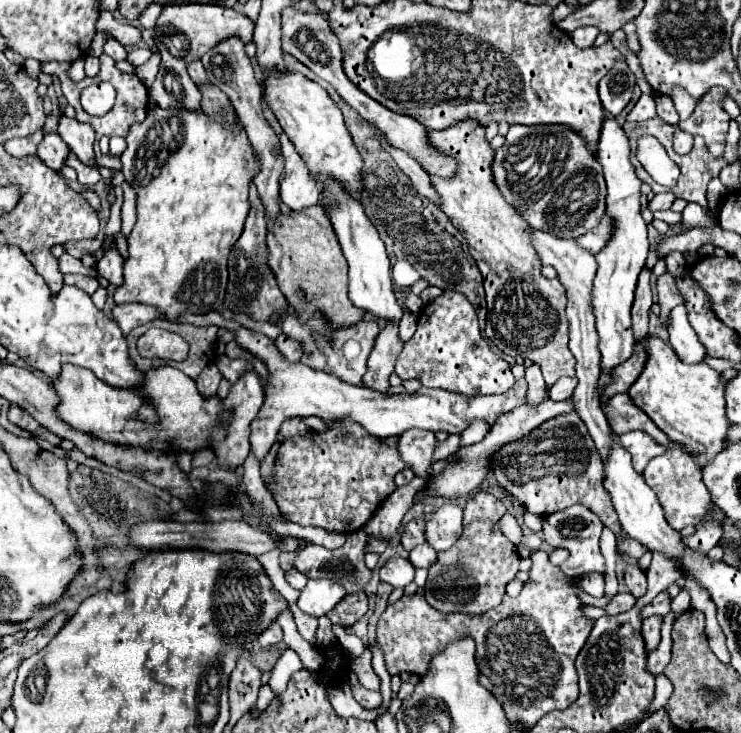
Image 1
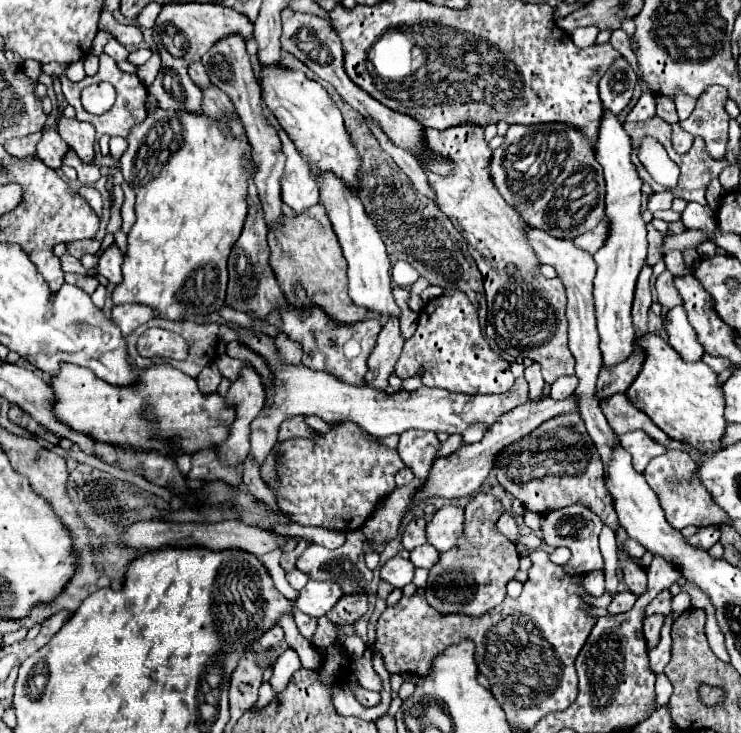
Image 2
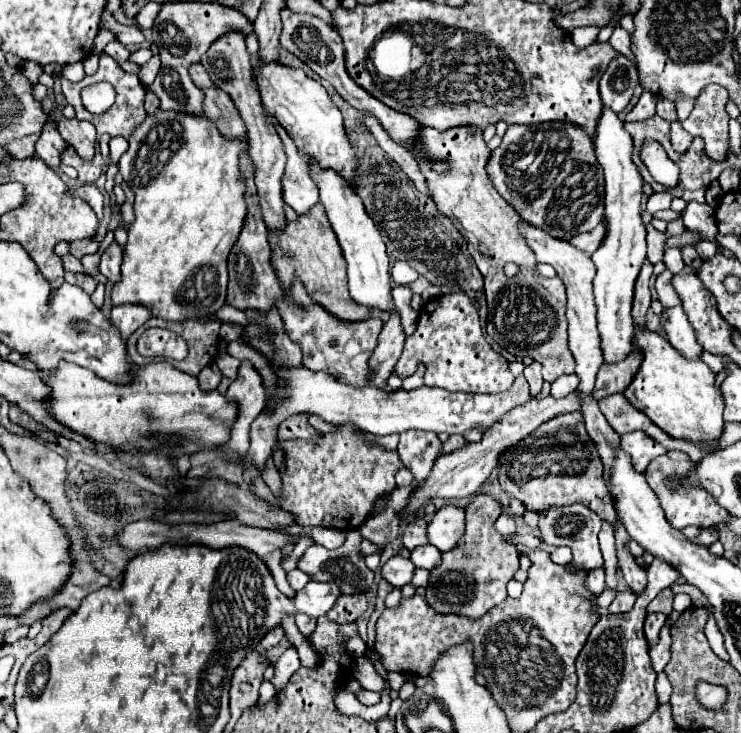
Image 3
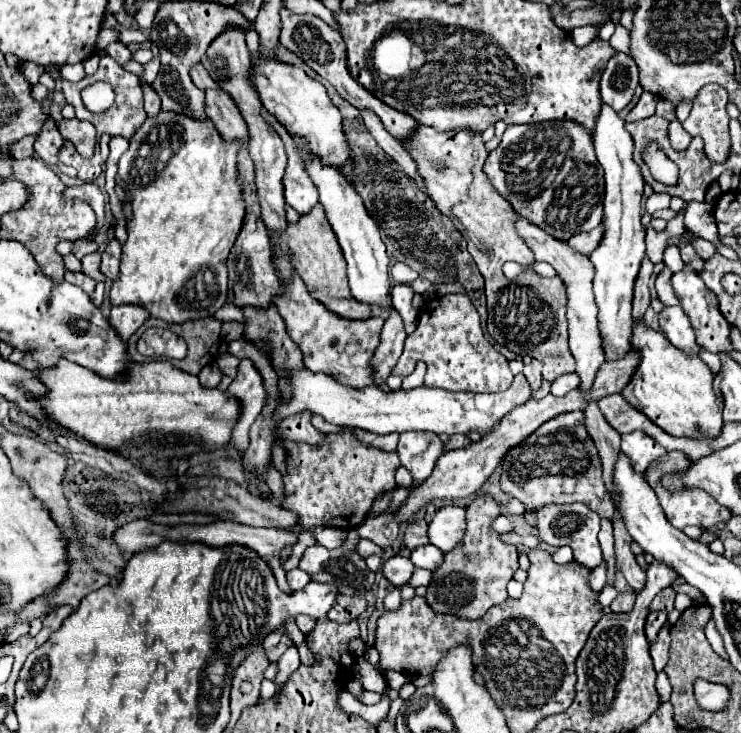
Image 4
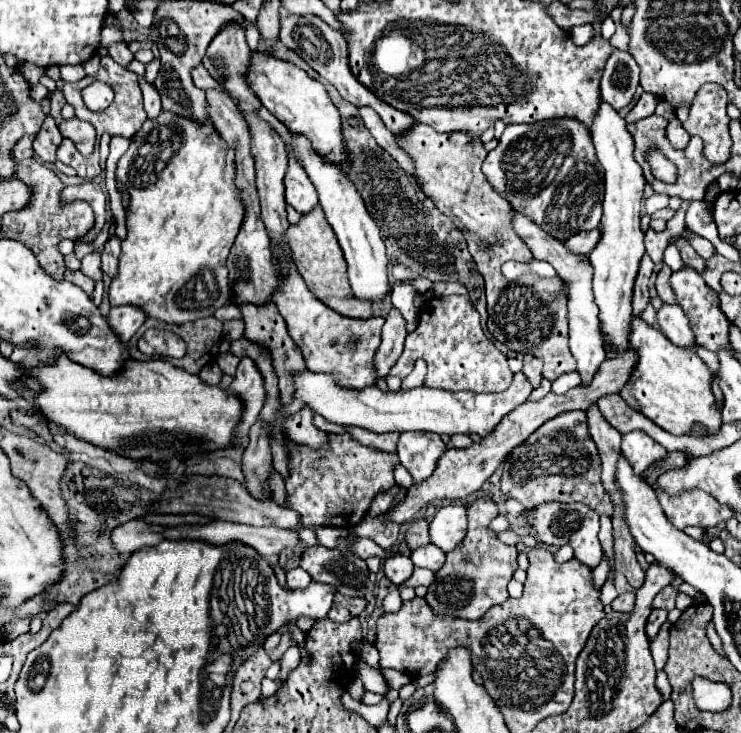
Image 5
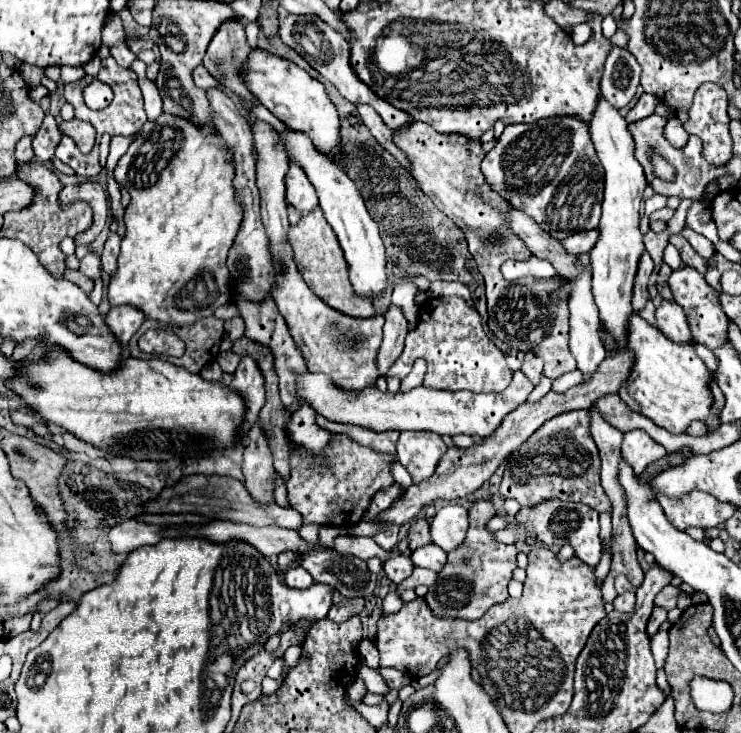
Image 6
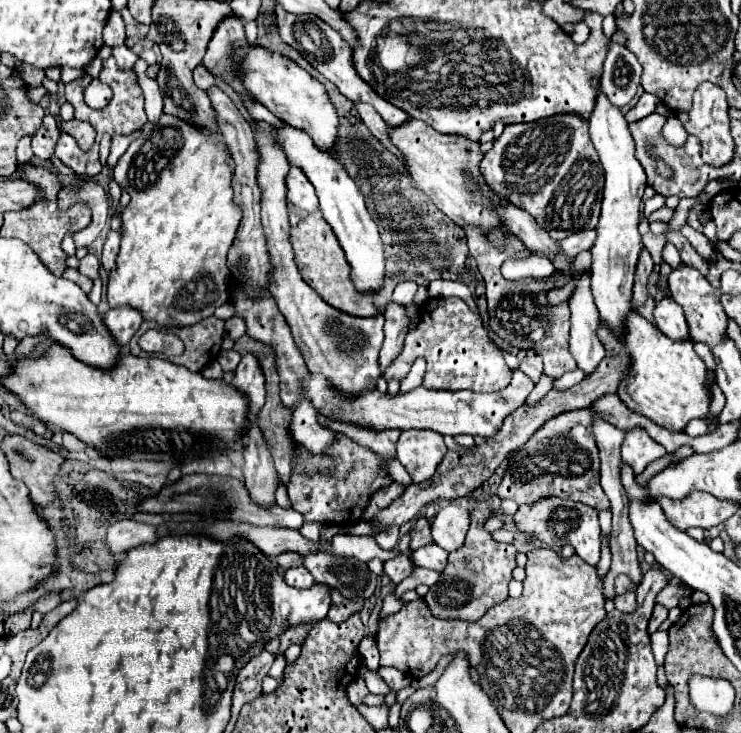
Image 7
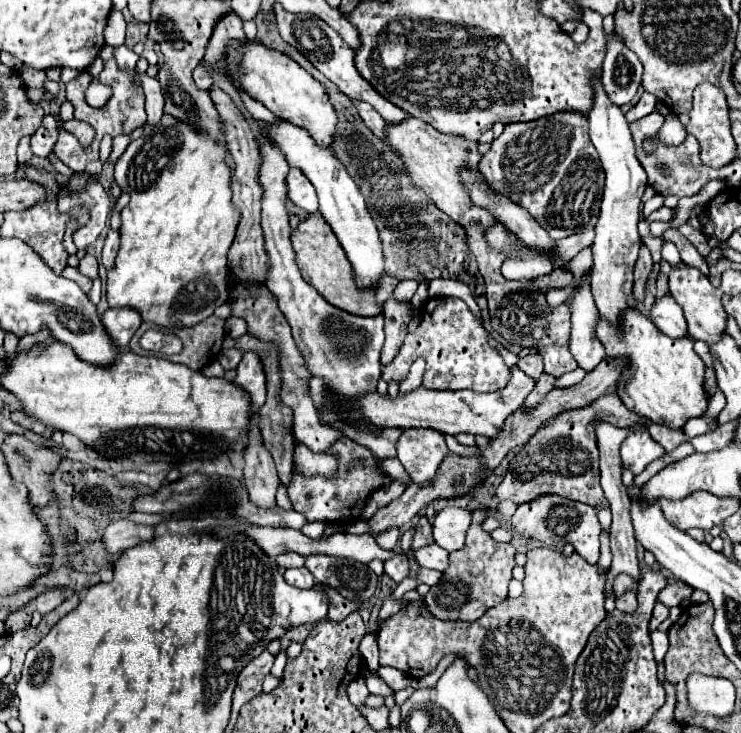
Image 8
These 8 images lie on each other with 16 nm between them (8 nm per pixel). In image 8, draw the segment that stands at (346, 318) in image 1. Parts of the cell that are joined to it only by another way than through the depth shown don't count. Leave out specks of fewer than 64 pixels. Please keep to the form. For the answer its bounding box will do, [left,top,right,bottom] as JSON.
[290,210,380,316]

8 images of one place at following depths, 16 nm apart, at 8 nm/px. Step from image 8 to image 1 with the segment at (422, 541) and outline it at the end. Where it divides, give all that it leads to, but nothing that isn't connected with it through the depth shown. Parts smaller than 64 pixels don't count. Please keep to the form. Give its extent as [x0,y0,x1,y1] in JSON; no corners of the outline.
[400,518,424,550]

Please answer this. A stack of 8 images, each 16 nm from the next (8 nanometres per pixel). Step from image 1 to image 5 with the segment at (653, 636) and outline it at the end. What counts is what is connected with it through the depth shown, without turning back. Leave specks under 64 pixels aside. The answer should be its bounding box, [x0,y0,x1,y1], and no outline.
[646,610,666,640]

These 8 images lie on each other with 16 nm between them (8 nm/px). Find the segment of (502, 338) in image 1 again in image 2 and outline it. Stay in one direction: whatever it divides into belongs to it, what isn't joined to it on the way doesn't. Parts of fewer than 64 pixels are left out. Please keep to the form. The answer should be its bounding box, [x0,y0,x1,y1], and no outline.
[424,122,574,384]

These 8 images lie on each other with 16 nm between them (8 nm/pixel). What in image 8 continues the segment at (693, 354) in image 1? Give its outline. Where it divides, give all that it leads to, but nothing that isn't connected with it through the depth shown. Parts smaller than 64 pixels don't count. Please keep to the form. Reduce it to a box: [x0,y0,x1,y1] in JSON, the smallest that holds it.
[652,296,688,338]

